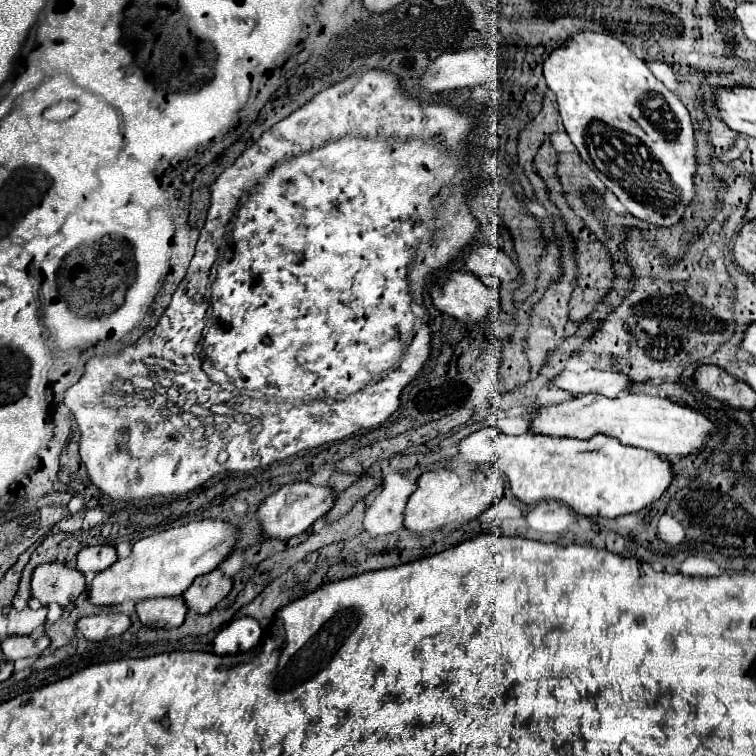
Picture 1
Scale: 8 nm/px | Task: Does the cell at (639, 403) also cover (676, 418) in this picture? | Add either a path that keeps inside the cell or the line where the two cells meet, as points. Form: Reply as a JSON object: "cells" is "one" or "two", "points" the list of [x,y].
{"cells":"one","points":[[659,414]]}

